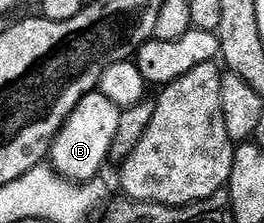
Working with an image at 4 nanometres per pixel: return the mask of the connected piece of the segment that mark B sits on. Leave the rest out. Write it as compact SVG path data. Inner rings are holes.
M98 93L86 95L56 135L49 152L50 166L75 184L89 183L97 178L108 166L111 150L116 150L120 114L121 108L109 101L109 97Z

